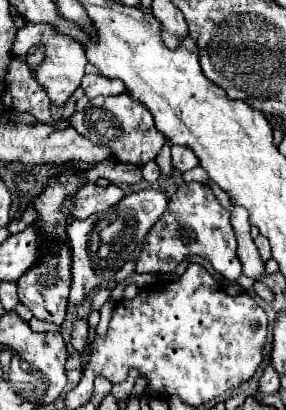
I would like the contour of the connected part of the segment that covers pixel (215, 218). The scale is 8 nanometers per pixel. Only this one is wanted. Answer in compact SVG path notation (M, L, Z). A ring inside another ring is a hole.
M182 183L178 187L160 221L156 221L146 235L146 243L142 245L134 271L164 275L188 255L198 255L210 261L214 271L222 273L228 281L236 281L242 273L234 247L234 231L230 229L230 213L218 203L212 189L202 183Z

